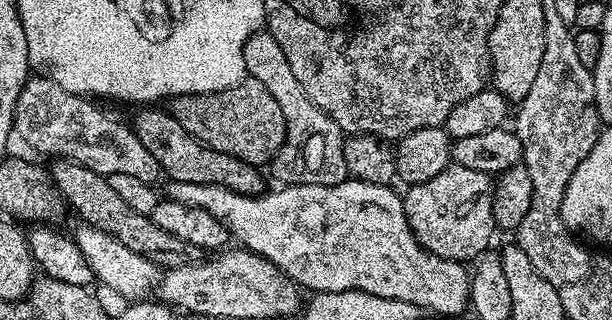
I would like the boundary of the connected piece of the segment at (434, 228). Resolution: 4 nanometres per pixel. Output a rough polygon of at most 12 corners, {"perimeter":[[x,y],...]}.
{"perimeter":[[449,164],[408,186],[420,245],[467,263],[494,235],[493,179]]}

